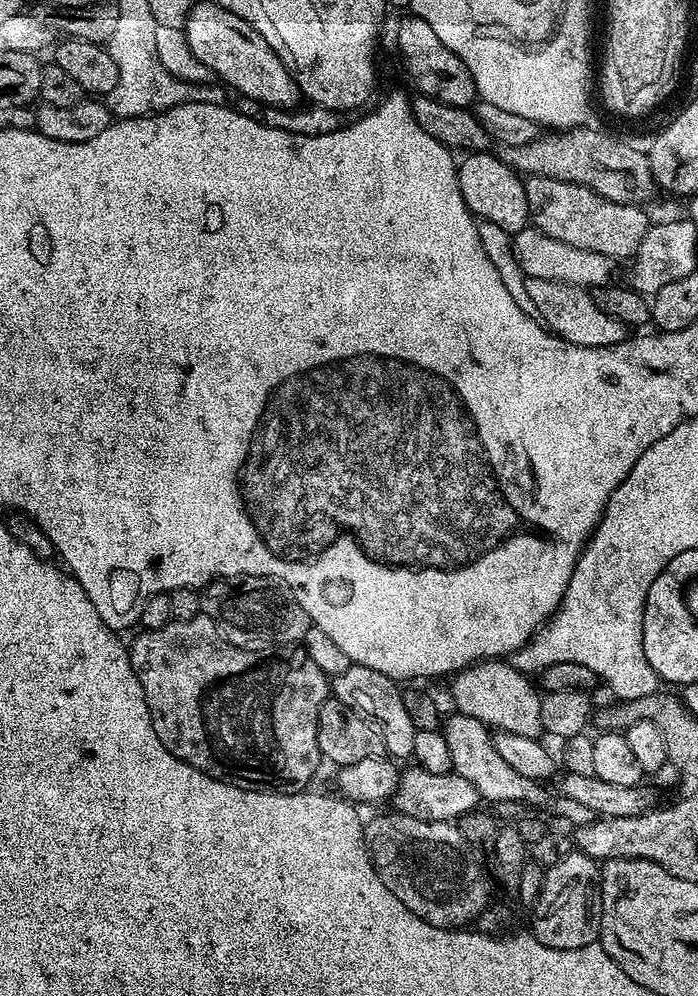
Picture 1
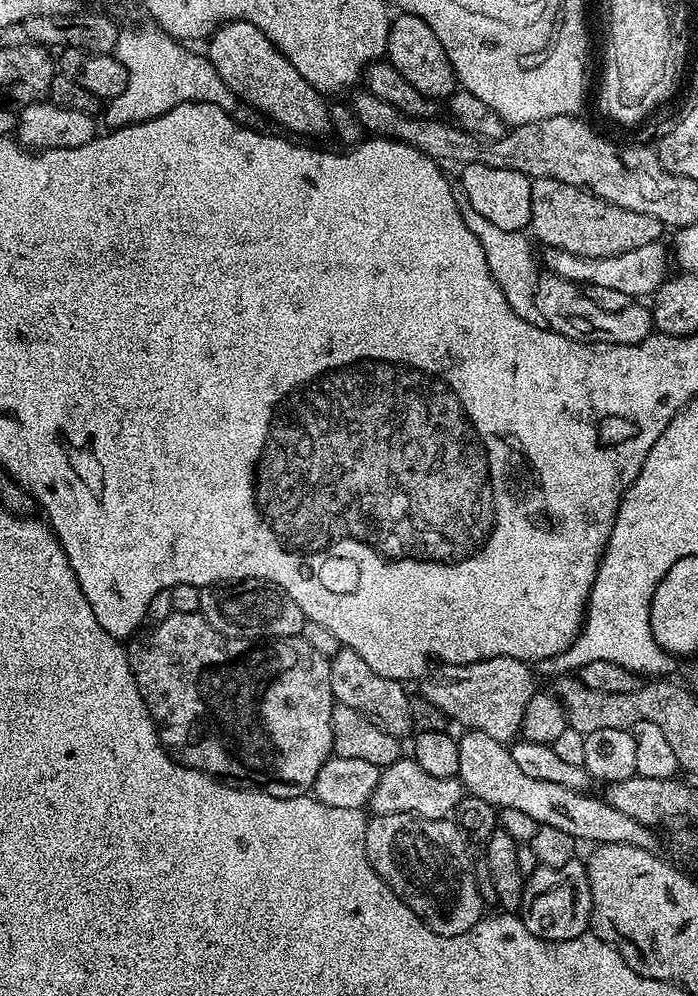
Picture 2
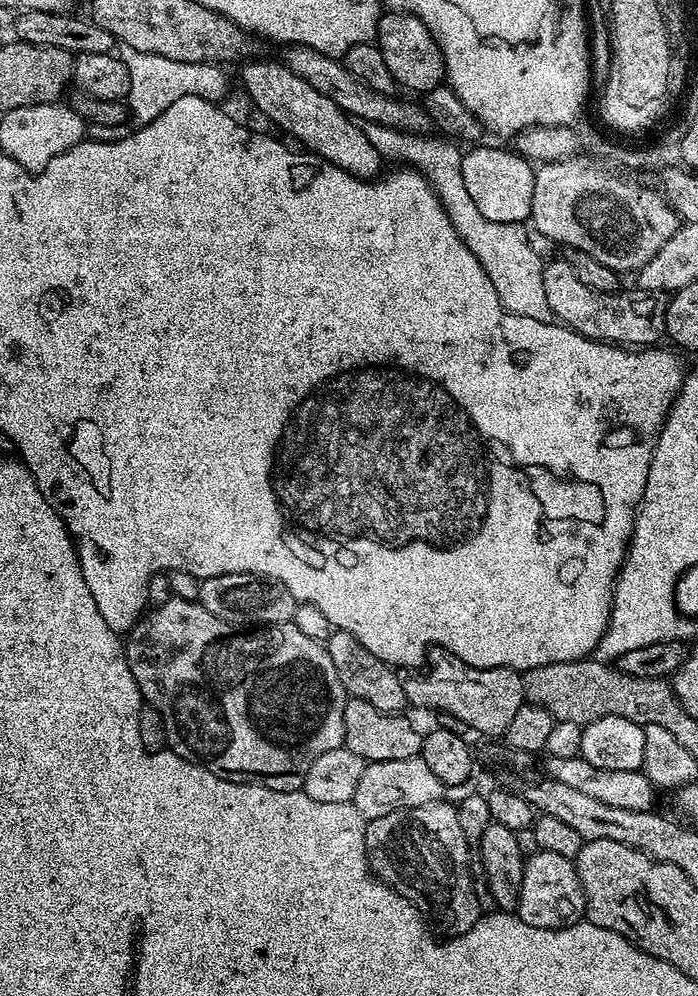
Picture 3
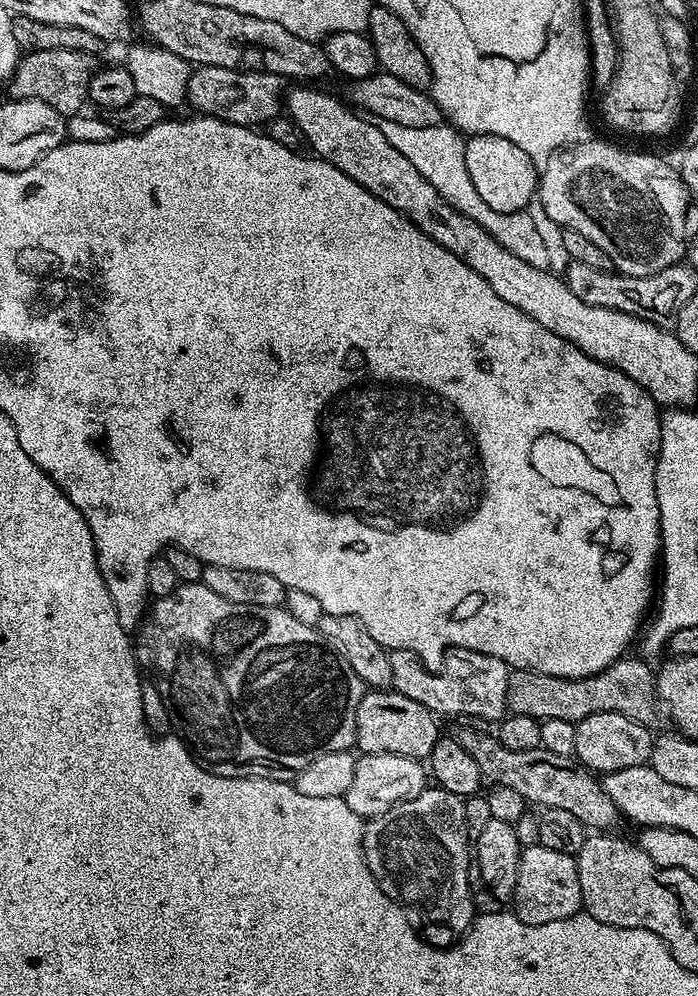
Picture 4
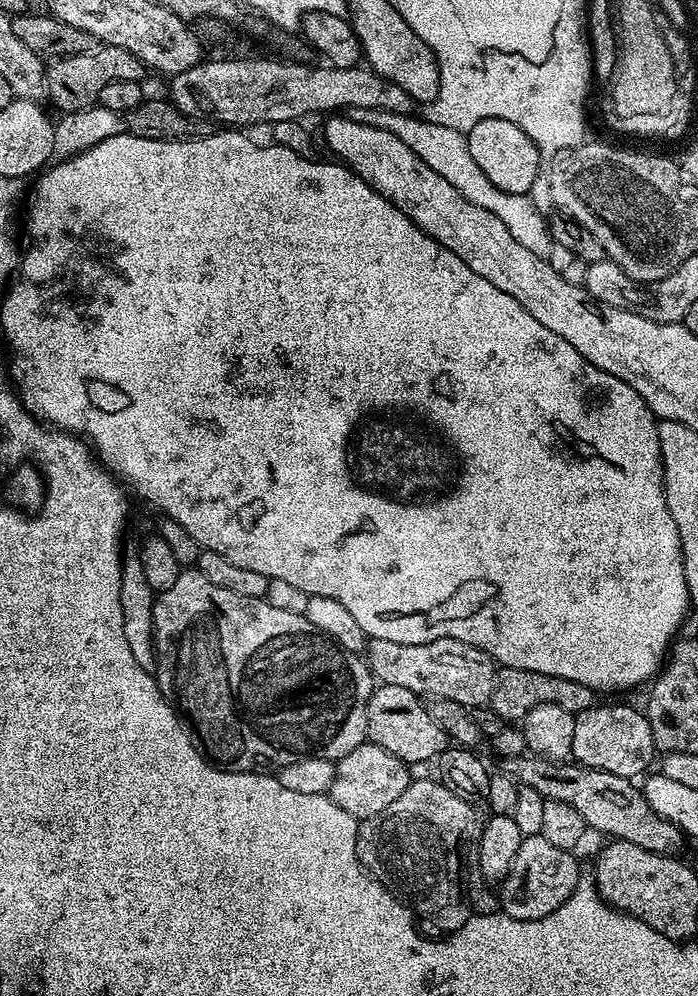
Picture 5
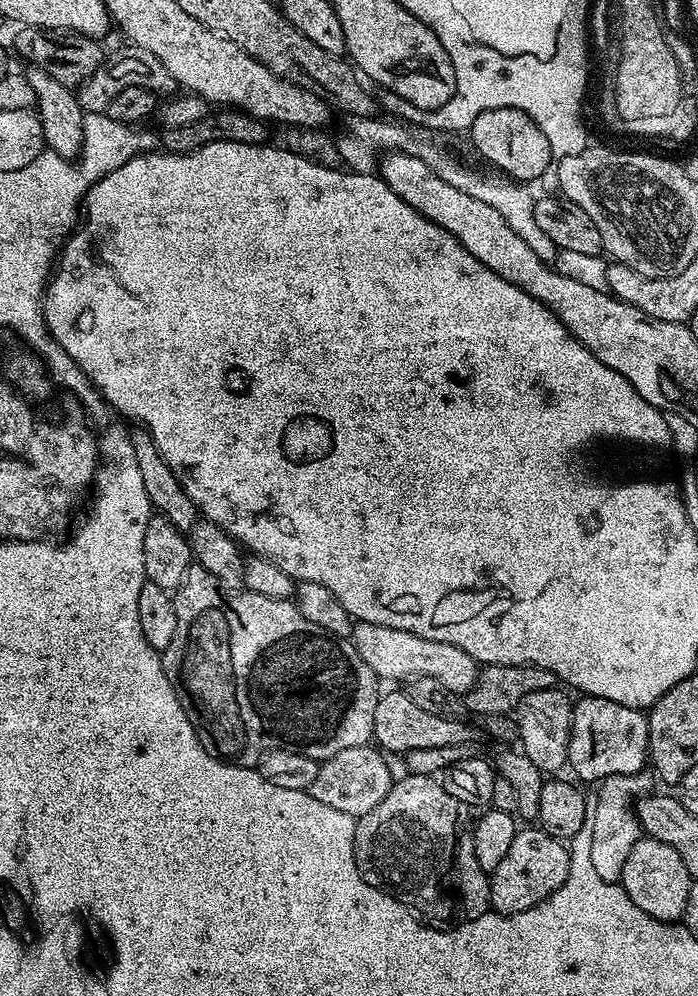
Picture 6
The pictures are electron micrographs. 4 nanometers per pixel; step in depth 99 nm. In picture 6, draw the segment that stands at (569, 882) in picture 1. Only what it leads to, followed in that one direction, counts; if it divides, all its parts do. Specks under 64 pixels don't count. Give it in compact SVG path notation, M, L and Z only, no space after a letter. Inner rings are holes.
M539 826L521 827L514 842L510 842L510 851L506 853L506 858L502 858L502 862L498 862L496 869L490 873L491 911L509 916L515 912L530 910L535 904L554 894L554 890L562 886L562 882L566 882L569 870L568 850L561 841L555 836L549 836Z

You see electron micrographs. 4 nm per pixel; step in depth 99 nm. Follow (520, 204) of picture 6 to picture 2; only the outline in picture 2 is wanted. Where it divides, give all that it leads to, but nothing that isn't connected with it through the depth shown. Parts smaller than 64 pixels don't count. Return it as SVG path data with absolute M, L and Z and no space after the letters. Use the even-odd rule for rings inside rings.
M460 200L460 213L462 222L470 226L470 234L478 238L486 254L486 262L490 266L492 277L498 282L502 294L506 294L506 302L510 302L514 314L518 314L518 318L531 324L540 324L541 318L536 305L536 284L540 281L542 272L538 267L537 253L536 256L532 253L533 241L528 241L524 232L501 230L499 226L494 226L494 222L486 222L486 218L482 218L482 214L478 214L478 210L474 210L474 206L470 206L468 200Z

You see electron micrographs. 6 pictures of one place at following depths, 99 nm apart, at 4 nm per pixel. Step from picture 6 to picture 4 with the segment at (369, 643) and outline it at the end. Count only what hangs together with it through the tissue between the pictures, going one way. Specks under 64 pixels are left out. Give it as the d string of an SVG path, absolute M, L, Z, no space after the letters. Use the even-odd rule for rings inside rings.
M393 648L389 651L391 687L397 692L406 694L406 698L414 698L422 706L426 706L429 713L437 717L465 716L471 718L486 718L493 722L504 719L508 712L508 673L507 664L498 658L490 658L486 654L471 653L468 659L468 673L462 680L454 676L443 676L440 672L431 672L429 665L421 660L415 652Z

